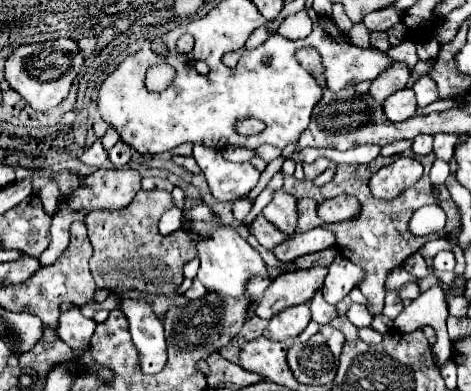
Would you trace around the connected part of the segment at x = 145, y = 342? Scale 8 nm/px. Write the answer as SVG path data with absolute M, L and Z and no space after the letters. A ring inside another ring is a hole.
M120 297L120 311L130 323L132 341L140 353L140 363L144 373L158 373L164 367L166 359L166 341L162 321L154 315L152 307L144 299Z

